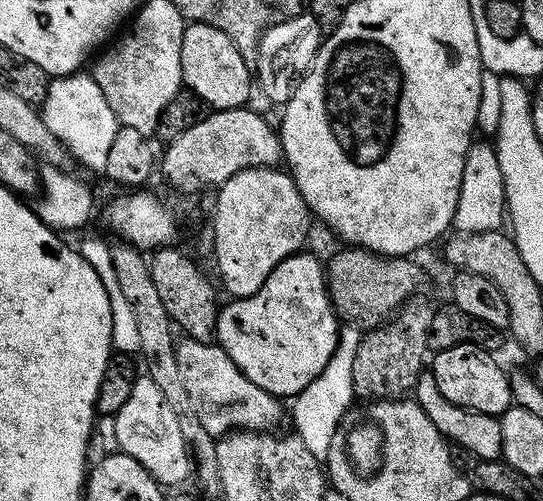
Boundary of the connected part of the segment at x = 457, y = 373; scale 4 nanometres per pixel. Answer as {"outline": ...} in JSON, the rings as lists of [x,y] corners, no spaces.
{"outline":[[[479,345],[442,349],[431,358],[430,372],[434,375],[434,383],[438,383],[438,391],[443,397],[450,399],[450,403],[499,418],[506,410],[513,408],[513,382],[508,381],[503,367],[488,353],[491,352]]]}

